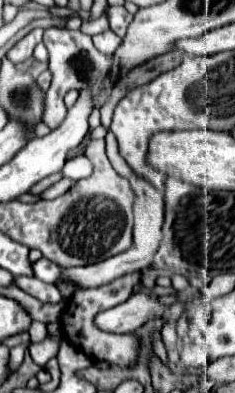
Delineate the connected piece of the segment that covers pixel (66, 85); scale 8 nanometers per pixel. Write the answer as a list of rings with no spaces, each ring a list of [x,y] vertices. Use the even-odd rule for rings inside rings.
[[[50,26],[44,30],[44,44],[50,52],[50,72],[52,72],[52,84],[44,94],[44,118],[42,122],[48,128],[56,128],[56,124],[62,122],[64,116],[64,94],[70,88],[86,88],[92,84],[98,84],[102,80],[102,76],[106,72],[112,70],[114,66],[114,56],[104,56],[100,54],[94,44],[92,38],[88,34],[82,34],[80,30],[68,30],[68,28],[56,28]]]

